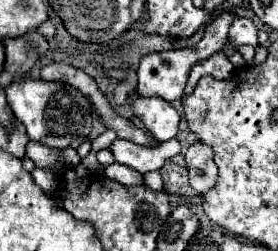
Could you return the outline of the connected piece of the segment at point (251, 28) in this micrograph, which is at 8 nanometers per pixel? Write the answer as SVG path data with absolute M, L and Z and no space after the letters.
M239 17L233 21L231 29L229 29L229 37L233 43L237 45L251 45L251 47L257 47L259 41L257 41L257 33L259 29L255 27L255 23L251 19L245 19L245 17Z

